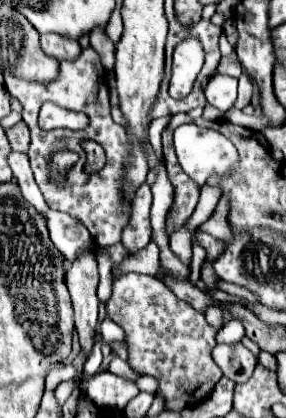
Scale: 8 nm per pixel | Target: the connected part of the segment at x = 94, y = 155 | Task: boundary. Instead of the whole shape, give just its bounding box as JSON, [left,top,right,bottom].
[80,141,104,173]

